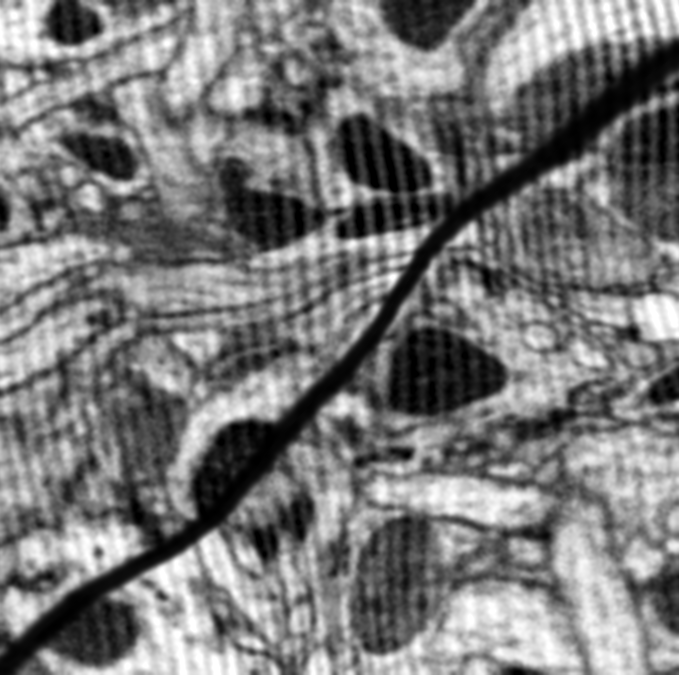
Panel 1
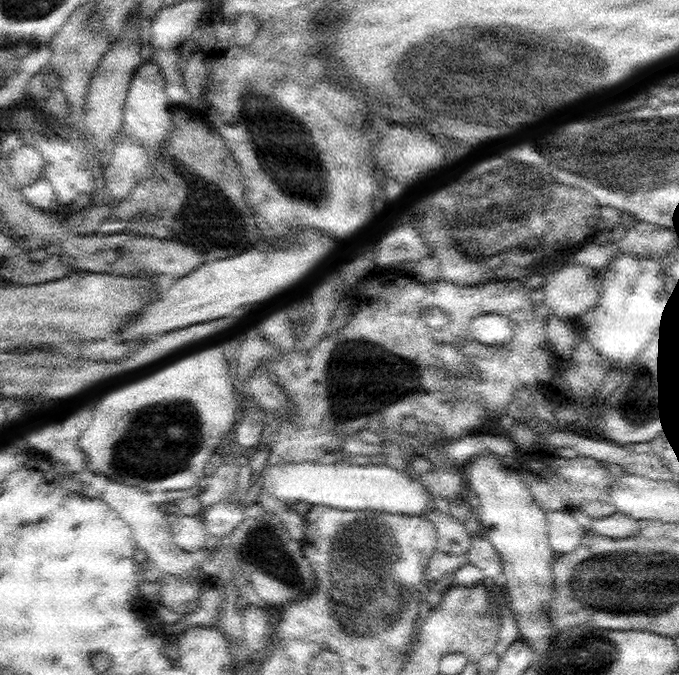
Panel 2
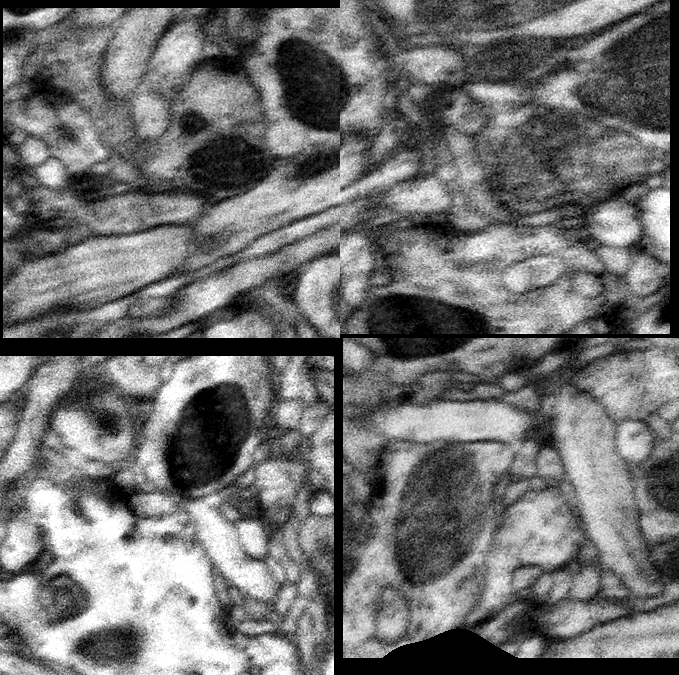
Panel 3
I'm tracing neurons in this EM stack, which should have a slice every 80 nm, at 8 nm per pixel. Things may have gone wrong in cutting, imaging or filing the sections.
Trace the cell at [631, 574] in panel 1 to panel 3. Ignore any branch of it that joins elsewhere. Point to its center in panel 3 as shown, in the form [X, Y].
[635, 440]

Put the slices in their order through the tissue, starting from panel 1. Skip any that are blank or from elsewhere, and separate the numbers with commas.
1, 3, 2

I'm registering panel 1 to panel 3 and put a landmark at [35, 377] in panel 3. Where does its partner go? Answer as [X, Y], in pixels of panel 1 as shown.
[67, 362]

